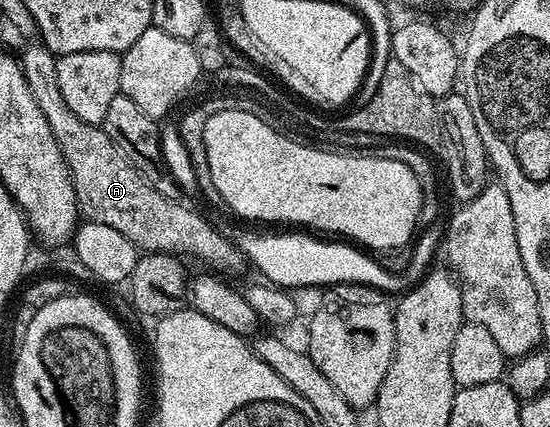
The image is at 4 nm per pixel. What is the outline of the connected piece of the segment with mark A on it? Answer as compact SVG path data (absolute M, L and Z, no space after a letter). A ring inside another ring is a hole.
M39 41L25 43L28 44L24 52L18 55L18 62L26 77L26 85L30 85L30 93L34 93L34 101L38 101L38 109L42 109L46 121L50 121L58 149L62 149L68 176L74 185L79 214L89 223L118 229L126 241L144 253L175 253L180 257L193 255L209 263L213 272L225 276L238 275L244 267L247 268L247 260L229 236L227 239L218 228L211 227L198 212L183 207L180 201L162 197L162 193L158 193L158 189L146 182L136 172L134 165L130 165L130 161L118 153L118 145L106 137L103 126L82 121L66 105L58 89L57 56Z

